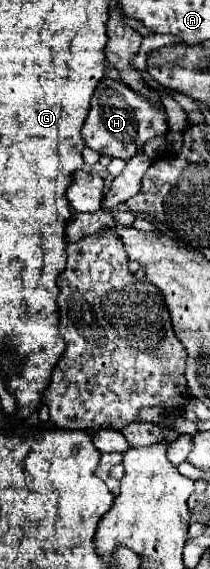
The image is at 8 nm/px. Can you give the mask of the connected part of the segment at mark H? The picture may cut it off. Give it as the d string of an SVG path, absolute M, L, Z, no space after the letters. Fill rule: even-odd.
M106 74L100 84L96 86L96 92L92 96L92 108L82 128L82 138L88 148L108 154L112 158L132 158L132 154L144 146L146 140L156 136L166 136L168 132L168 118L166 108L158 102L150 102L126 82L114 78L112 74Z

